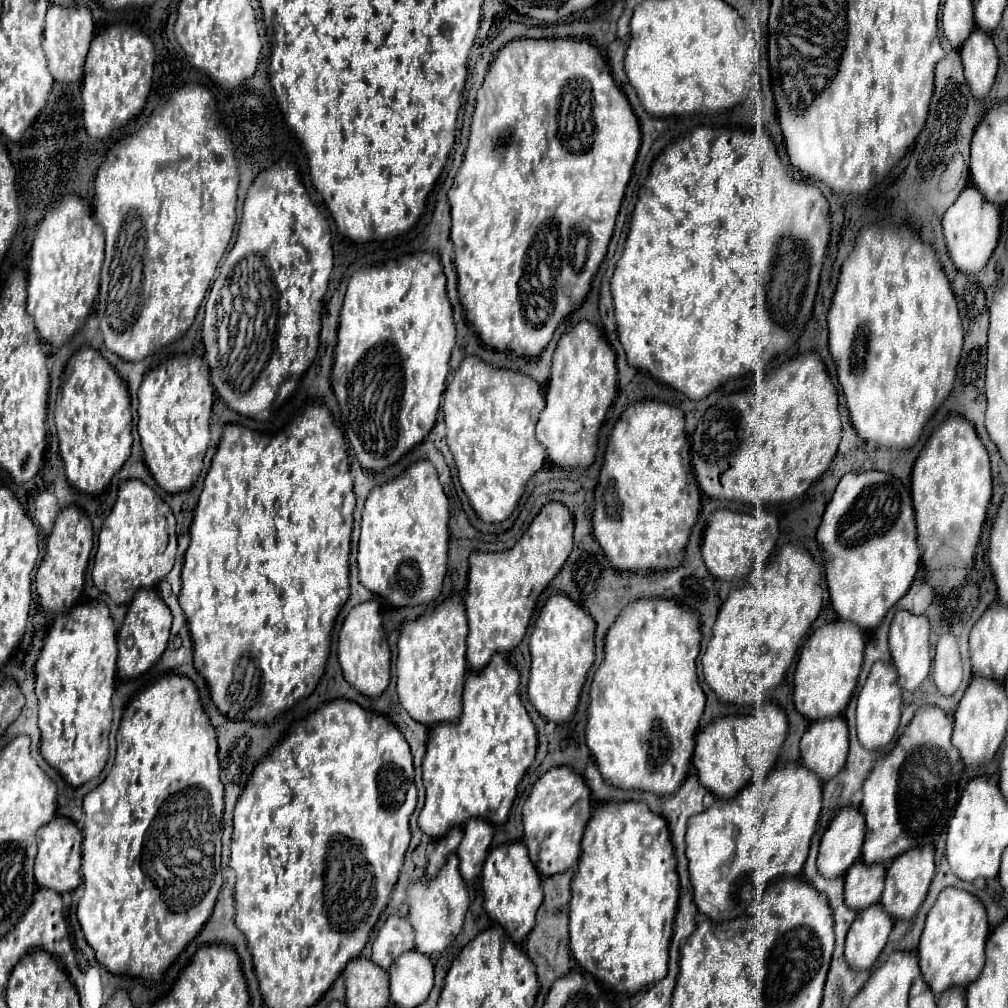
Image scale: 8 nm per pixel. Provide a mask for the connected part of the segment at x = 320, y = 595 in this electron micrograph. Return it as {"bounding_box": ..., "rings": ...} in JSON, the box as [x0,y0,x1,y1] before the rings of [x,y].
{"bounding_box":[180,402,356,724],"rings":[[[312,402],[304,408],[302,416],[298,416],[284,432],[282,440],[260,438],[256,432],[250,432],[246,426],[228,424],[224,426],[222,440],[218,444],[218,452],[212,458],[212,466],[204,478],[204,488],[194,510],[194,522],[190,526],[190,546],[186,550],[186,560],[182,568],[182,588],[180,588],[180,604],[186,614],[192,644],[194,644],[194,668],[206,678],[212,702],[216,708],[234,720],[250,720],[254,724],[272,724],[274,718],[282,716],[290,710],[298,700],[308,698],[316,684],[320,682],[328,652],[330,652],[330,632],[334,628],[334,620],[348,600],[348,554],[350,554],[350,534],[352,534],[352,512],[356,500],[352,492],[352,476],[350,476],[350,460],[346,450],[346,440],[342,432],[334,426],[334,420],[326,406],[320,402]]]}

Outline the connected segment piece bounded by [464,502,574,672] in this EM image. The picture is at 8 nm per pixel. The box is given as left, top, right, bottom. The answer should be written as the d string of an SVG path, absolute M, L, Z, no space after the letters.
M546 504L534 518L526 534L508 552L474 552L470 556L468 590L464 598L468 616L468 666L470 670L482 670L494 654L506 654L514 650L530 624L538 596L562 570L572 544L574 544L574 520L564 504Z

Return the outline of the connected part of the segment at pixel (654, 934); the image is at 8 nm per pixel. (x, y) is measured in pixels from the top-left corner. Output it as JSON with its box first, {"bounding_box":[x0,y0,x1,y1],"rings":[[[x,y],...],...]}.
{"bounding_box":[568,804,680,994],"rings":[[[598,804],[582,838],[580,866],[572,884],[570,900],[570,942],[568,950],[576,962],[594,974],[606,988],[614,992],[638,994],[656,984],[668,972],[668,946],[678,908],[680,880],[676,872],[676,856],[662,816],[650,812],[646,804]]]}

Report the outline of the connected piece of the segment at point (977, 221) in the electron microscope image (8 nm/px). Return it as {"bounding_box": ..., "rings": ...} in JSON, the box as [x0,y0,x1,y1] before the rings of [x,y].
{"bounding_box":[942,184,1000,274],"rings":[[[970,184],[962,190],[958,200],[946,210],[942,226],[944,226],[948,254],[954,262],[954,266],[964,274],[976,274],[986,266],[986,262],[990,260],[990,256],[994,254],[994,248],[998,244],[1000,210],[994,204],[986,202],[984,196],[978,192],[978,188]]]}

